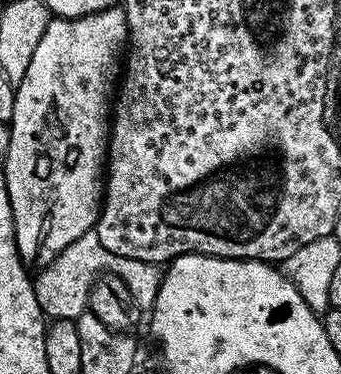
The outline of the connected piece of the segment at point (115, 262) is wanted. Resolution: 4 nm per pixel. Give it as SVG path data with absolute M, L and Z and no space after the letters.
M91 230L76 238L72 246L60 250L60 254L56 254L53 262L37 273L34 280L34 293L43 317L50 320L77 321L78 317L87 311L90 288L95 280L107 274L118 276L126 283L128 290L132 290L132 298L136 306L144 310L153 309L160 283L159 265L140 262L136 258L120 258L104 250L97 231Z

